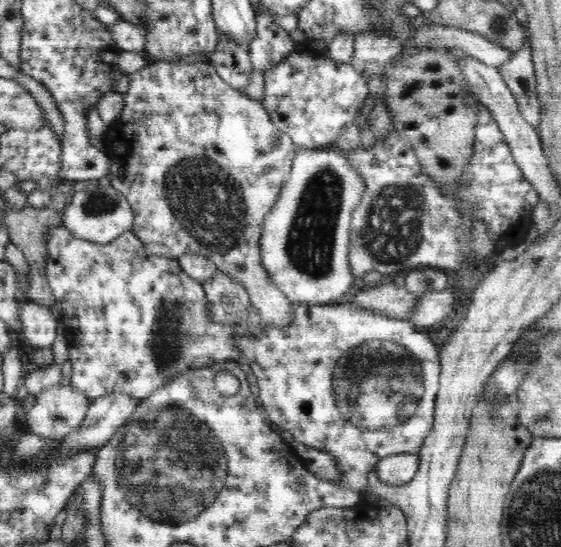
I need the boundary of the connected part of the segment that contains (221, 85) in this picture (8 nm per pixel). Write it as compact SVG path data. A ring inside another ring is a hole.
M211 62L150 63L144 66L142 70L138 70L138 72L134 72L134 74L129 76L128 91L122 95L124 97L123 116L114 123L108 124L109 130L104 131L104 136L102 136L99 146L108 157L108 160L110 160L108 175L110 175L111 186L124 194L130 203L130 207L134 210L132 233L142 241L142 246L148 254L177 260L186 252L190 252L208 258L218 267L219 272L226 273L234 281L240 282L246 287L252 308L257 310L258 317L264 320L265 324L277 326L280 330L288 328L294 322L292 301L285 294L282 294L282 291L275 286L264 267L262 267L259 242L265 218L278 200L282 186L289 177L290 168L293 165L298 147L285 132L278 130L274 126L261 102L250 98L230 86L227 82L224 82Z

